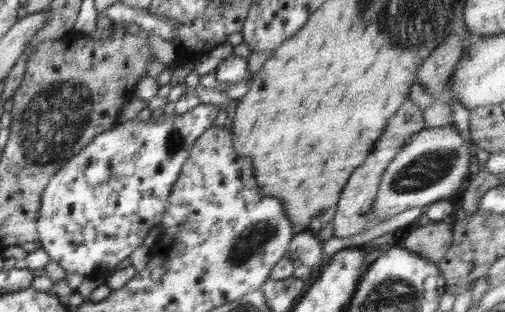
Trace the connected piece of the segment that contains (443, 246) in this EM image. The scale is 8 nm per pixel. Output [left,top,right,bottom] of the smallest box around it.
[402,221,452,262]

